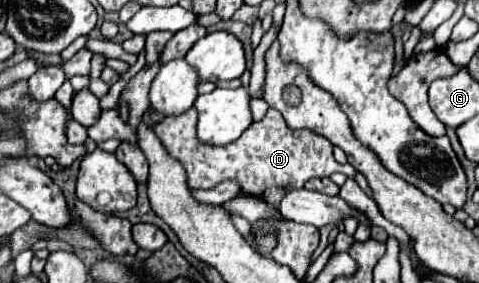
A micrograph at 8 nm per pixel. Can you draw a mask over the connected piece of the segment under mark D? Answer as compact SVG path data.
M268 108L260 122L252 122L244 134L228 146L200 146L196 142L196 110L188 110L176 118L164 118L152 132L160 138L166 152L176 158L184 170L190 188L208 190L224 180L236 180L242 194L260 198L270 210L276 210L288 190L298 190L310 178L324 178L342 172L354 179L358 170L350 164L338 164L332 156L332 144L312 130L292 130L278 110Z

